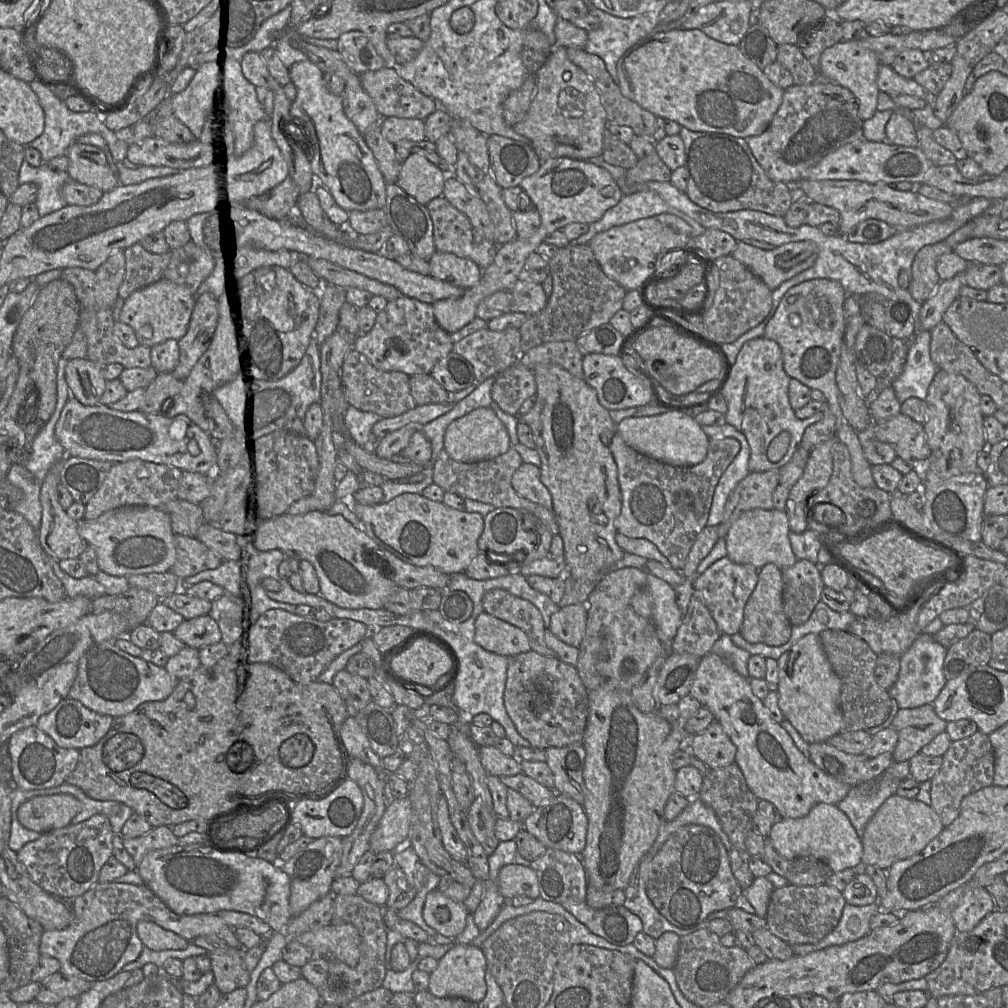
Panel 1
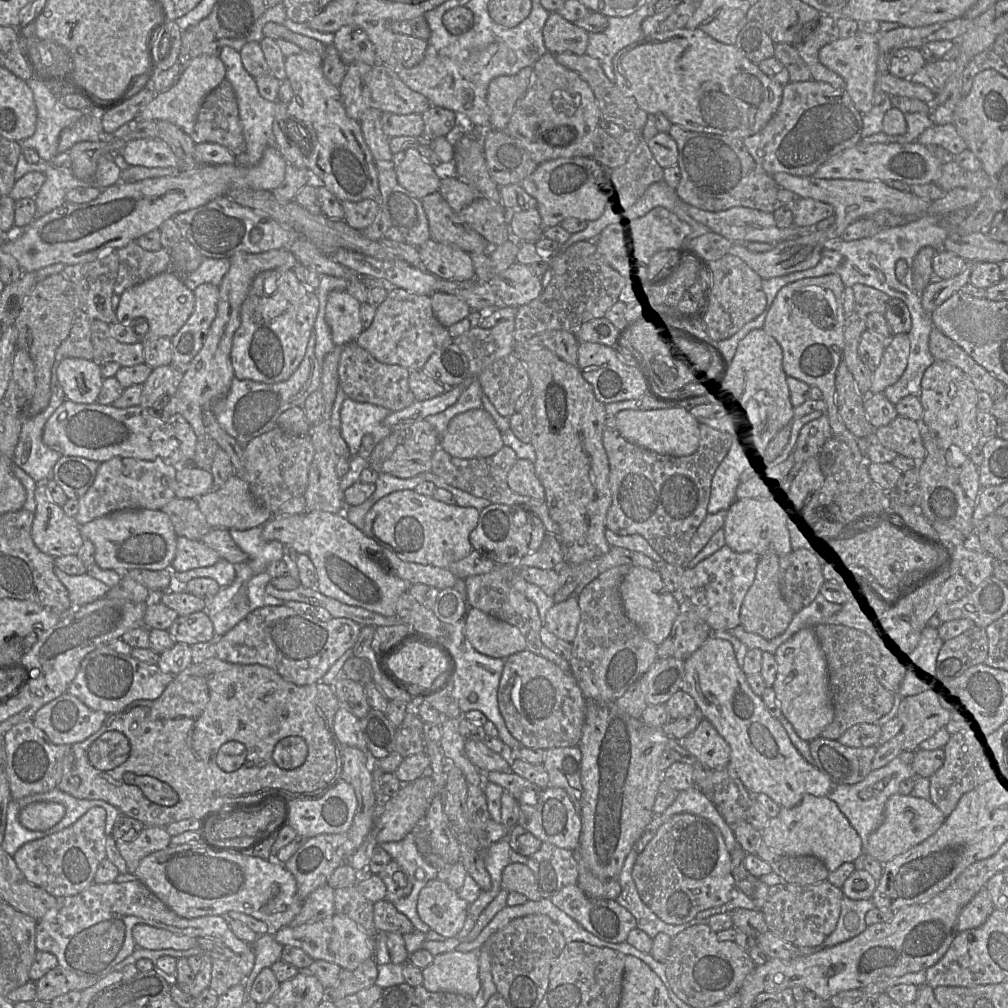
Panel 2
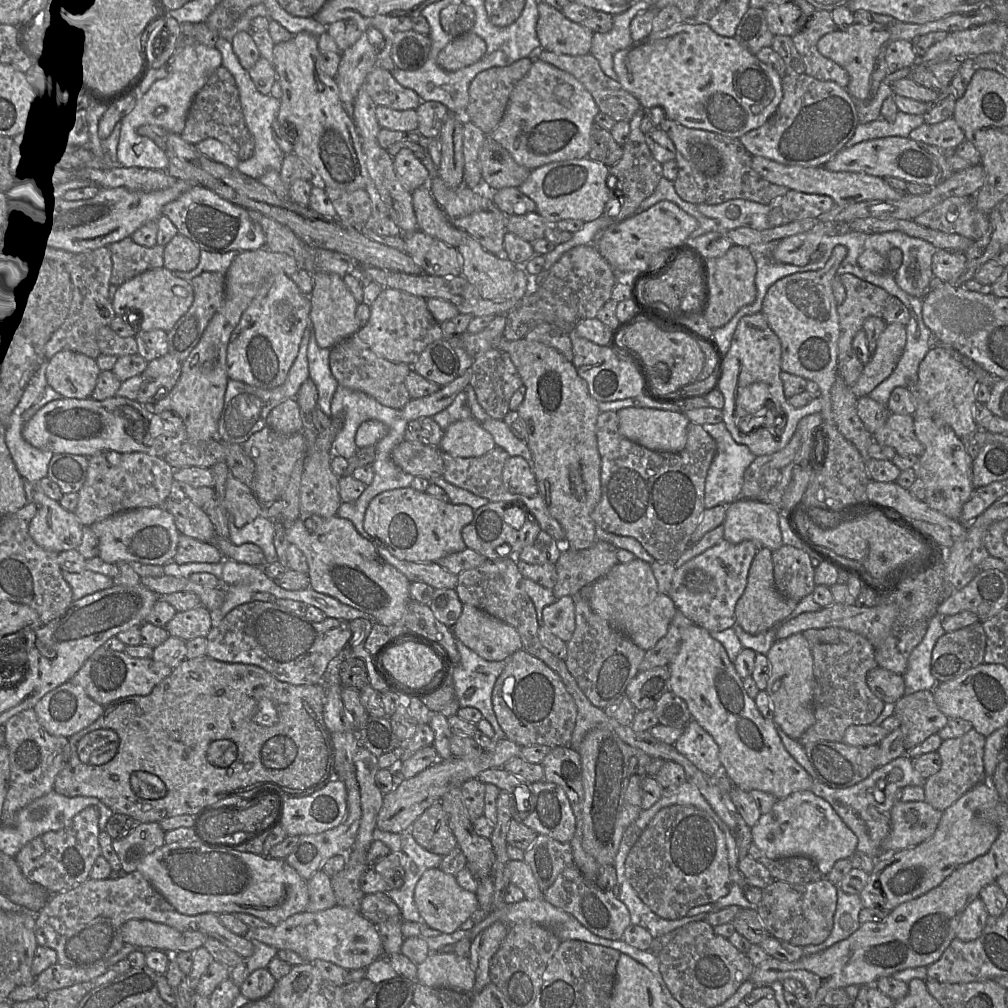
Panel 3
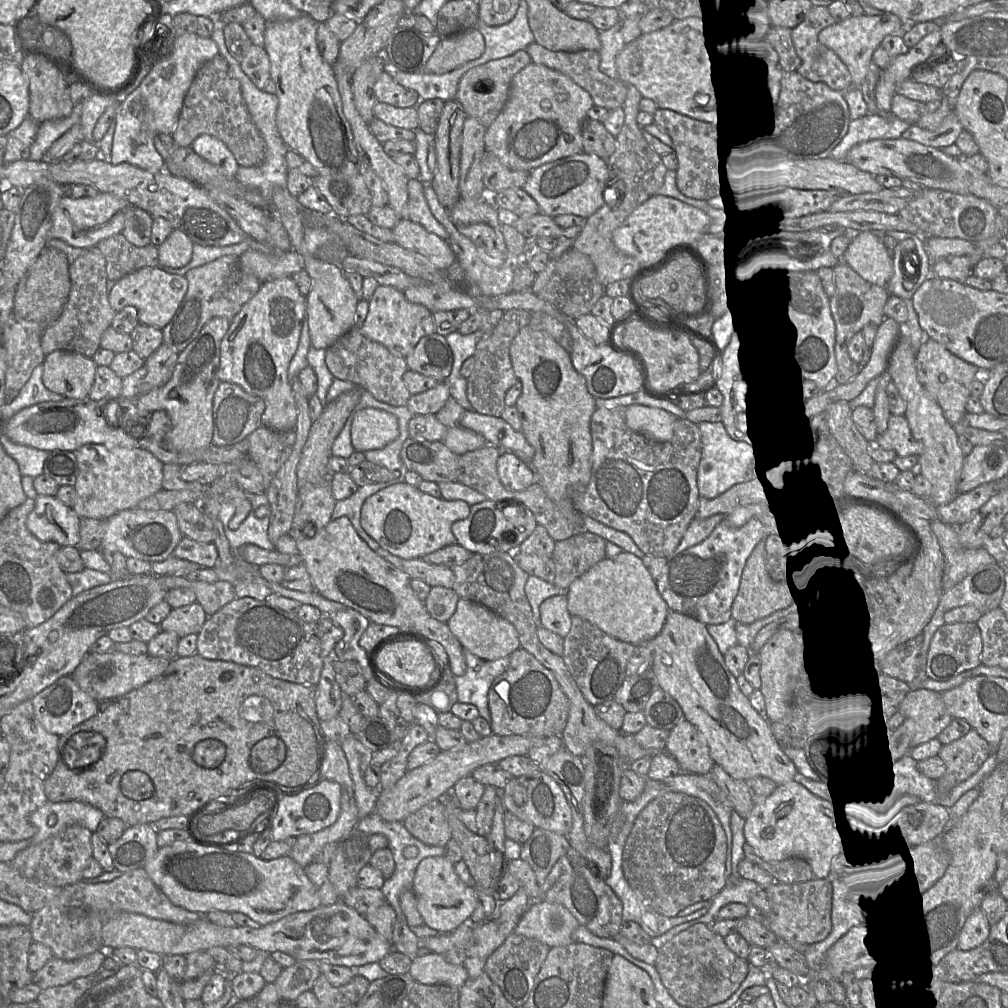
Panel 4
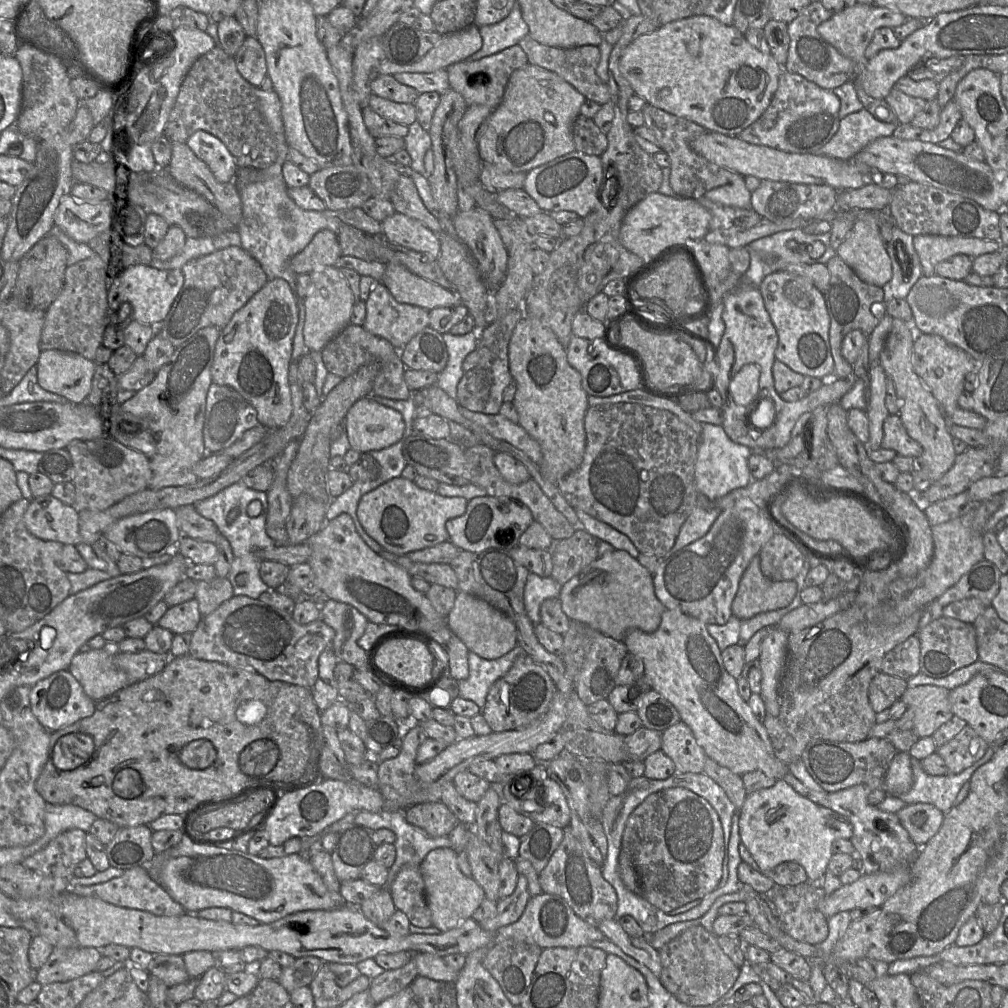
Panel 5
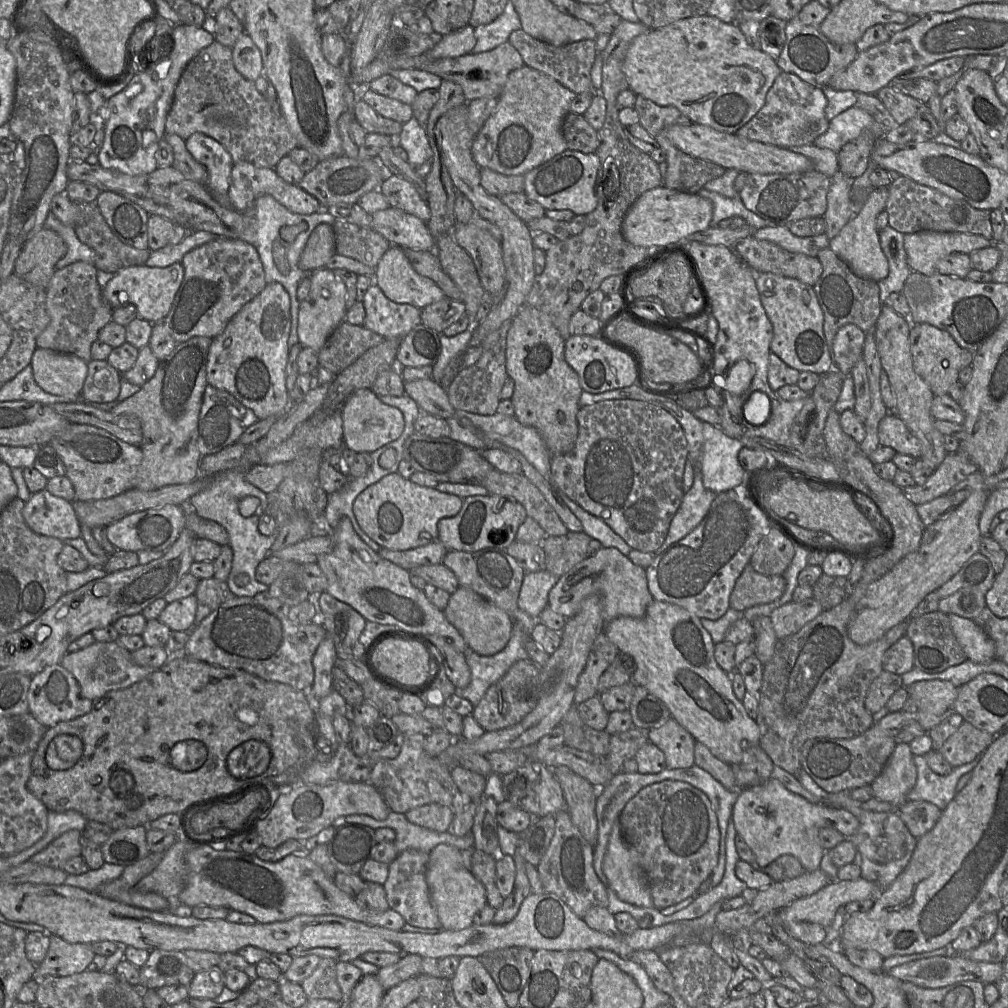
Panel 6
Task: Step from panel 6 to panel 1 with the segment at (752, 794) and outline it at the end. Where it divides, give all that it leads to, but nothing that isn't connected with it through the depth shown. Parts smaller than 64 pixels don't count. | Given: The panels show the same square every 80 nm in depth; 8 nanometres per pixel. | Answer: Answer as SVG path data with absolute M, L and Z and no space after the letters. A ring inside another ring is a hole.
M819 803L803 818L783 818L771 827L768 837L775 850L786 859L815 857L826 863L833 873L853 868L862 862L862 842L848 817L836 805Z

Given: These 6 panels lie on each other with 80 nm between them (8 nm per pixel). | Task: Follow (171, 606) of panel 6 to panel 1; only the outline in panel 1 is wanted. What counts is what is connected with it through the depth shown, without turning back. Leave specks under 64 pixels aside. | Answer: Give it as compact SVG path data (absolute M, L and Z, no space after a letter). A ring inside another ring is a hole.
M208 614L184 619L172 633L185 646L197 650L221 641L219 628Z

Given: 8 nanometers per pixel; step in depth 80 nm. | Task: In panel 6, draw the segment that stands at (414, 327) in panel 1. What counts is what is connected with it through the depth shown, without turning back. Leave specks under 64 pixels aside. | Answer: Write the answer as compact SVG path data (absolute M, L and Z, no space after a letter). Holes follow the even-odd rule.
M373 283L362 300L365 308L364 326L384 338L403 338L421 322L421 309L411 304L391 301Z

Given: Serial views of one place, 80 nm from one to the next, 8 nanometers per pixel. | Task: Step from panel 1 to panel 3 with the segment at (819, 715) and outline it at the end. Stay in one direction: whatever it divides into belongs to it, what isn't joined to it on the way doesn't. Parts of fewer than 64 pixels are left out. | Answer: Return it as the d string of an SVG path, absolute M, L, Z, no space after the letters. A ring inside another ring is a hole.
M802 633L776 640L766 657L769 661L769 677L765 691L771 701L773 722L790 738L799 740L805 731L815 723L813 710L815 677L813 656L808 641Z

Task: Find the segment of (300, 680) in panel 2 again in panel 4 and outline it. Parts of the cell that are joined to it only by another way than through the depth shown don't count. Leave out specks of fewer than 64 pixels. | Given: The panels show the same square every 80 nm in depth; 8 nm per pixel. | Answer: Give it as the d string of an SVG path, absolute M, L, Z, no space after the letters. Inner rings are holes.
M236 597L208 616L197 634L196 654L211 660L256 667L282 680L317 685L324 660L342 639L344 631L329 616L305 622L297 613L272 606L265 600Z

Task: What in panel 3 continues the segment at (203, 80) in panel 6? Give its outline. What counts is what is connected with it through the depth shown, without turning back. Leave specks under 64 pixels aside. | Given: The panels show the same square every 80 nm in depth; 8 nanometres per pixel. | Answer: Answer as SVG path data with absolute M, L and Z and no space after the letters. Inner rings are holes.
M223 65L212 72L206 84L195 95L180 136L193 145L214 138L228 146L240 161L253 156L255 141L245 123L238 88L234 77Z

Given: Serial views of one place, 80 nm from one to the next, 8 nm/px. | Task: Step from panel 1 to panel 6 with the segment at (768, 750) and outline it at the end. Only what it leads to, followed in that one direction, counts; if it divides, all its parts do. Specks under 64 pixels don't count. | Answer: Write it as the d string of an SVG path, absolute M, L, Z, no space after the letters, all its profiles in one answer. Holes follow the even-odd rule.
M653 600L647 607L646 613L641 618L621 616L605 623L603 633L619 650L619 653L630 656L635 665L632 681L636 685L646 688L651 694L660 699L670 711L671 717L684 727L697 742L704 744L710 752L722 762L728 765L740 765L743 761L743 753L749 746L759 745L760 731L757 723L749 717L742 702L733 692L731 677L721 669L714 657L714 642L709 632L703 627L700 619L687 610L667 602Z

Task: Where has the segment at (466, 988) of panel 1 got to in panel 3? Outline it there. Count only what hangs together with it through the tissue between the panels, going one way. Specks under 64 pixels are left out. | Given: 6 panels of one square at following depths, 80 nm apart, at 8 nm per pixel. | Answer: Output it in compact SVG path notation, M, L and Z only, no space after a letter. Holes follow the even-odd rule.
M431 952L427 959L417 966L416 983L429 987L450 988L472 995L475 985L475 972L467 957L460 957L454 952Z

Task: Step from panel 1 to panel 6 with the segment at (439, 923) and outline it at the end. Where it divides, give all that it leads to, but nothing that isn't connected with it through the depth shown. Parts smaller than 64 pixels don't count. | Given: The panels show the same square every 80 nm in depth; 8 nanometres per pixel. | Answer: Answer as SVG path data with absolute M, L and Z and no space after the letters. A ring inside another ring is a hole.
M439 844L431 850L425 878L442 929L463 930L471 926L474 915L487 904L484 886L464 867L461 850L455 846Z

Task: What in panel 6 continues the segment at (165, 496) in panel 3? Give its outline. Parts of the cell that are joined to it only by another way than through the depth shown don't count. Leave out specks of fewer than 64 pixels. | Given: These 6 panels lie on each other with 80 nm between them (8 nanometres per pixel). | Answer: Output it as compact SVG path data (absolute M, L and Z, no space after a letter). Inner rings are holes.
M70 423L48 444L61 457L66 476L73 484L75 499L101 500L134 489L143 454L139 446L130 445L108 431L88 425Z

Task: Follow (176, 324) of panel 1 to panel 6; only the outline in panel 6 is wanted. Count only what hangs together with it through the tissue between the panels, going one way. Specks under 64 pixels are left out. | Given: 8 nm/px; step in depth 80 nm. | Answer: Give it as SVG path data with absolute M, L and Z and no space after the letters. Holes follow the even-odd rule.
M174 263L168 267L149 267L146 265L125 267L114 273L103 287L103 297L113 309L132 304L140 318L150 323L162 322L171 308L183 276L184 268L181 263Z

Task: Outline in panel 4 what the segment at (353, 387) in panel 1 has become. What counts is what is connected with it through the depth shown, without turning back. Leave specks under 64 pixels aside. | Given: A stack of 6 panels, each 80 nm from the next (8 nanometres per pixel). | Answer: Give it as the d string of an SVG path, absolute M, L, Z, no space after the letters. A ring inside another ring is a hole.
M358 327L349 330L326 349L325 362L336 379L356 384L381 402L396 407L406 406L412 396L403 380L403 375L408 370L405 358L365 337Z

